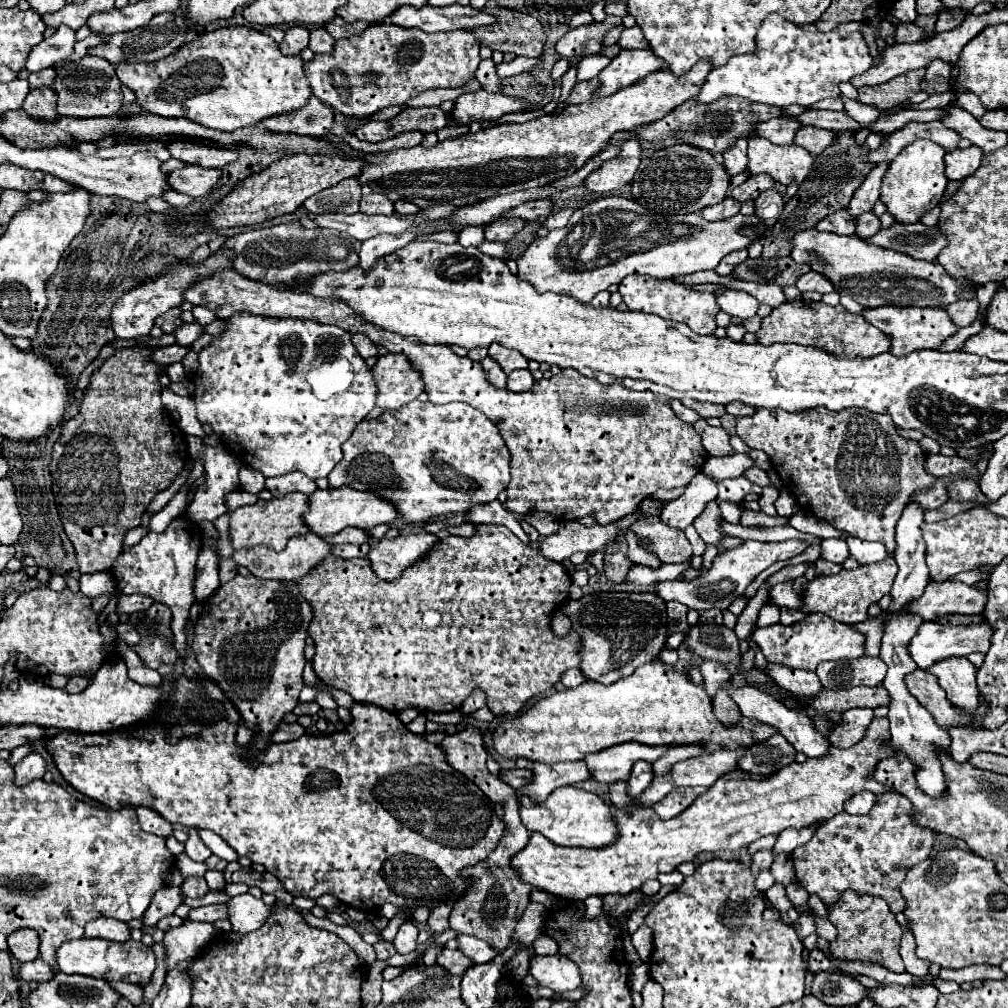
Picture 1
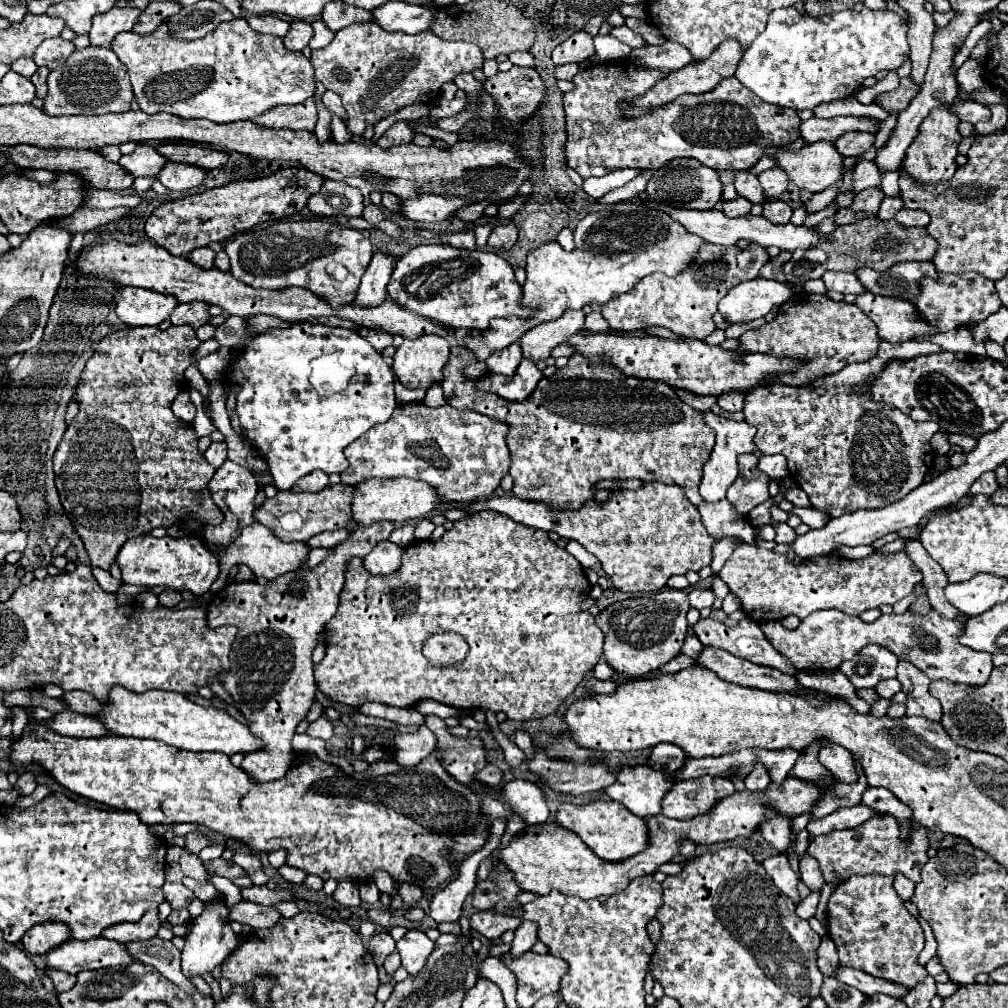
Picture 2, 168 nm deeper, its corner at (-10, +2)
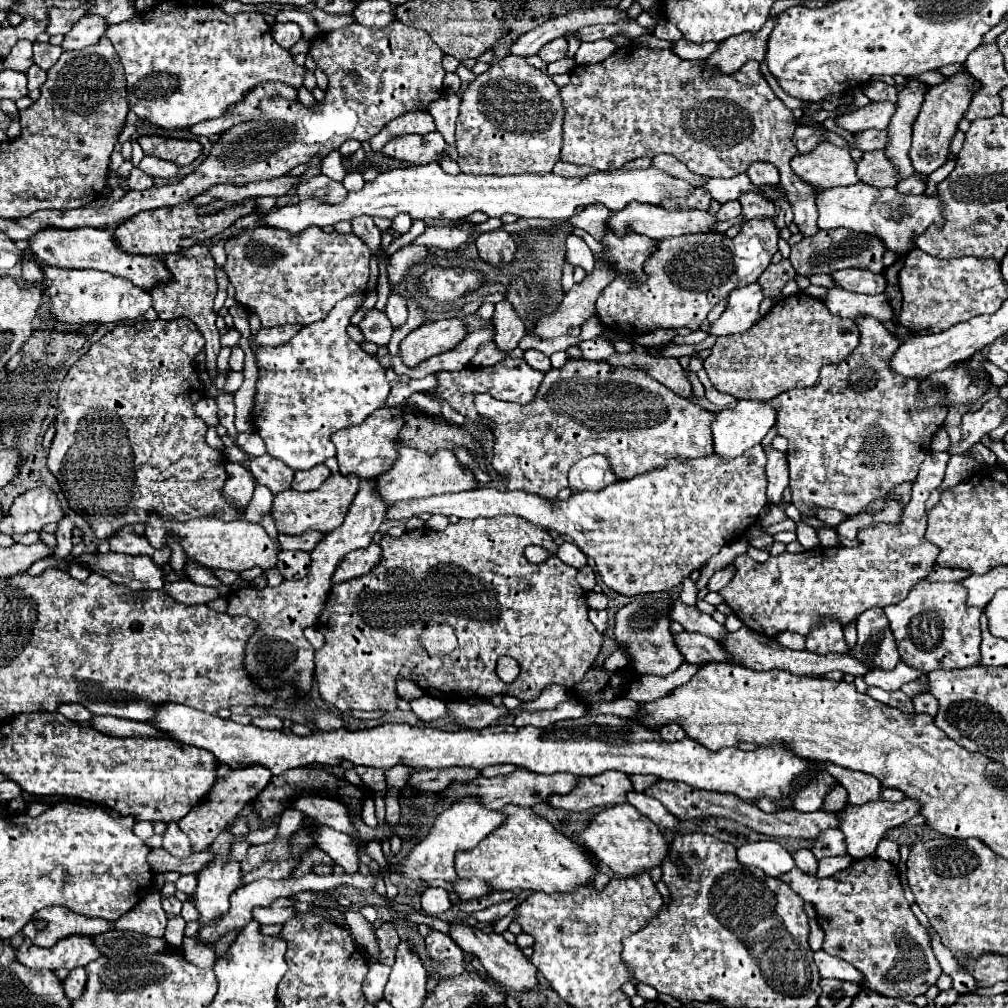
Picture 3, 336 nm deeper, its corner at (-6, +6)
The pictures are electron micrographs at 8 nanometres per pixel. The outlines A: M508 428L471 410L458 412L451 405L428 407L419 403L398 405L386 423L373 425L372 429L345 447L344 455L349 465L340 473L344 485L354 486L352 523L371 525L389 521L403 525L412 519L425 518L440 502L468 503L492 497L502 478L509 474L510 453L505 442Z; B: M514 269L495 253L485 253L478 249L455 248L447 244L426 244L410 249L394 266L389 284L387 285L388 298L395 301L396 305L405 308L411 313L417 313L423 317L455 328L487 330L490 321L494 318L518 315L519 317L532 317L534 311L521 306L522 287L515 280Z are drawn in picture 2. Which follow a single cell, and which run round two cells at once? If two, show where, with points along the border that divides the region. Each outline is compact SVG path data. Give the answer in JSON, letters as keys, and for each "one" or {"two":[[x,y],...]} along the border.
{"A":{"two":[[354,486],[372,477],[389,478],[405,476],[428,482],[436,490],[441,501]]},"B":"one"}

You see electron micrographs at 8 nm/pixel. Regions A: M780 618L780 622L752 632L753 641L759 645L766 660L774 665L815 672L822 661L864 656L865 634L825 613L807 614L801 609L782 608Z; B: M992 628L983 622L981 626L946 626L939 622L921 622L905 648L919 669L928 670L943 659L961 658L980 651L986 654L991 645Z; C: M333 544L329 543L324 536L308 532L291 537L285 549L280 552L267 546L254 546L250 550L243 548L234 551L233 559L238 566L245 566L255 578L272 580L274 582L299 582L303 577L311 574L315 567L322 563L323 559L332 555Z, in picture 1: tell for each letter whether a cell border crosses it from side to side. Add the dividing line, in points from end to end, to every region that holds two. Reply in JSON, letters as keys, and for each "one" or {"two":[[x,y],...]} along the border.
{"A":{"two":[[808,615],[788,625],[780,622]]},"B":"one","C":"one"}

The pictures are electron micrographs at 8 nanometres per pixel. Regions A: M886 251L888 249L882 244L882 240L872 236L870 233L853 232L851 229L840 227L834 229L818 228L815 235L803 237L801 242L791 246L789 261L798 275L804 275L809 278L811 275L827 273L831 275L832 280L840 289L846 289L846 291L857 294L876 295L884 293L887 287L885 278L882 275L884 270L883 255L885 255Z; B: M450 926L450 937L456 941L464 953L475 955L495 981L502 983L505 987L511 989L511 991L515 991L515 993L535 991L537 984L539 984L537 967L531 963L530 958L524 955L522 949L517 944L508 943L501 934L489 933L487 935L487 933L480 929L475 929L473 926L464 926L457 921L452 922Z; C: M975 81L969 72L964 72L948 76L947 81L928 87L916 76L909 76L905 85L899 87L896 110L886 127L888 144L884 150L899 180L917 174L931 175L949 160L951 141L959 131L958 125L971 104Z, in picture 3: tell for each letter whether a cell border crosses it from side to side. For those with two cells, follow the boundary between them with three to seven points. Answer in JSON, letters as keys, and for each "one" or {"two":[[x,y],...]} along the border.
{"A":{"two":[[830,274],[839,268],[848,267],[864,268],[881,274]]},"B":"one","C":{"two":[[928,87],[924,92],[918,114],[912,125],[908,151],[910,163],[918,173]]}}

